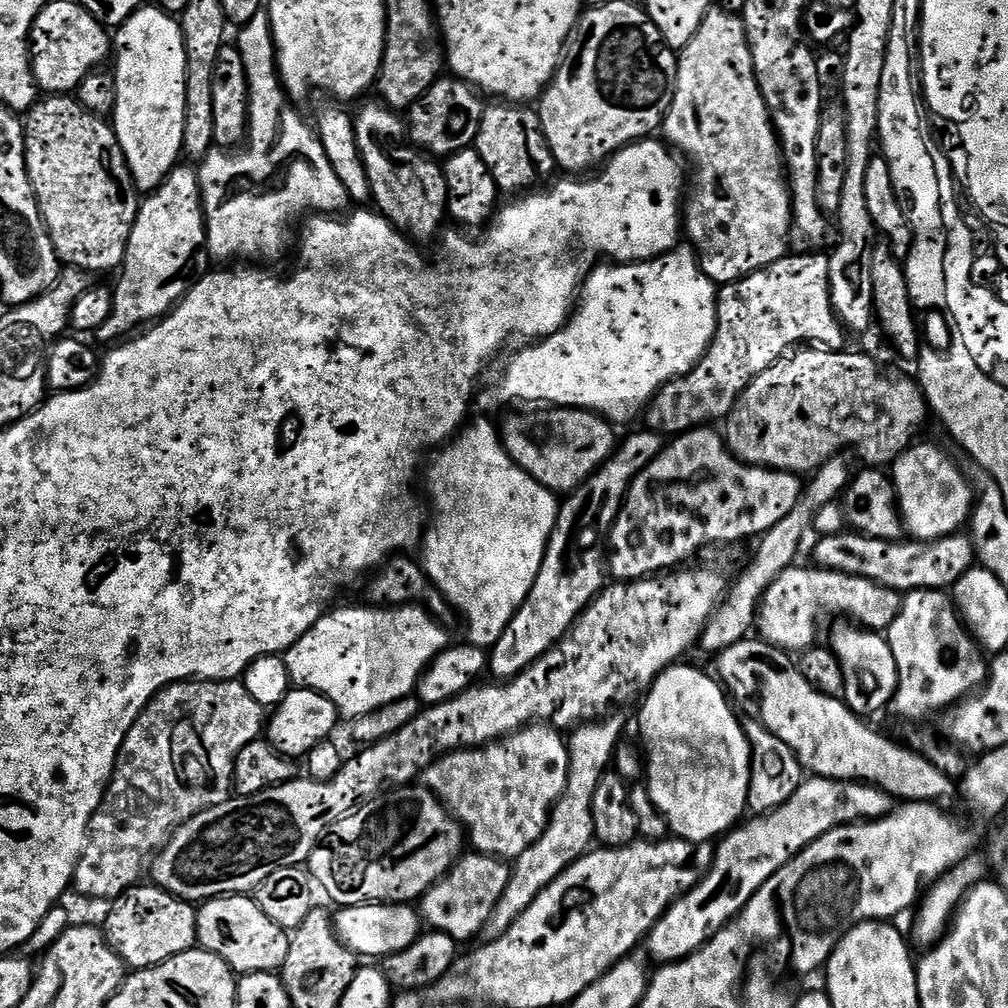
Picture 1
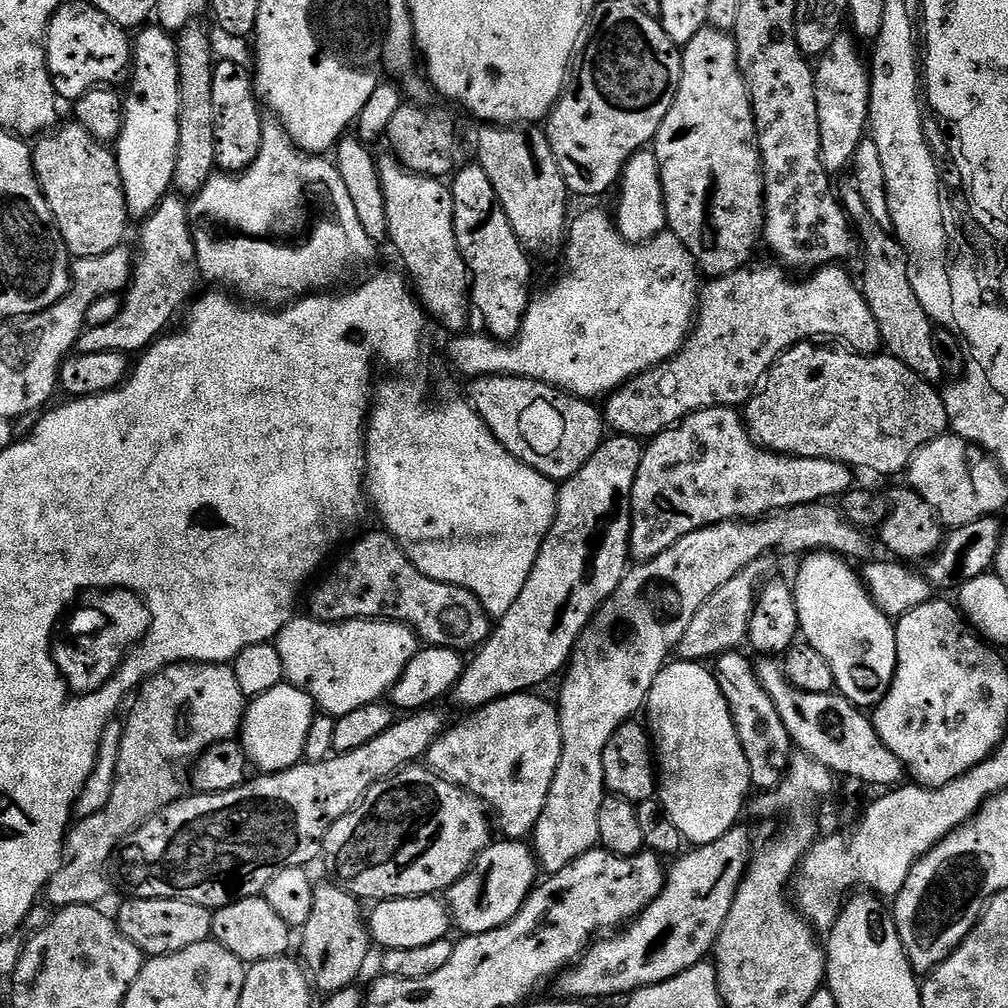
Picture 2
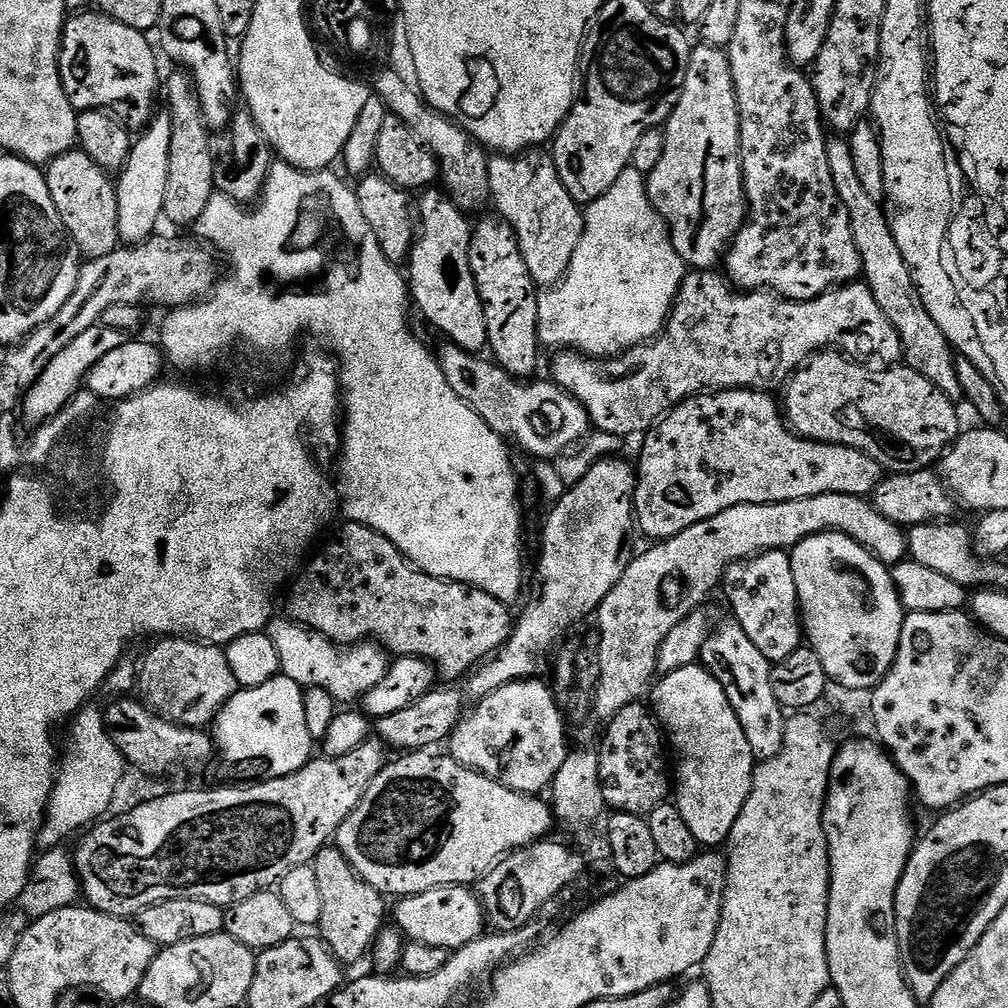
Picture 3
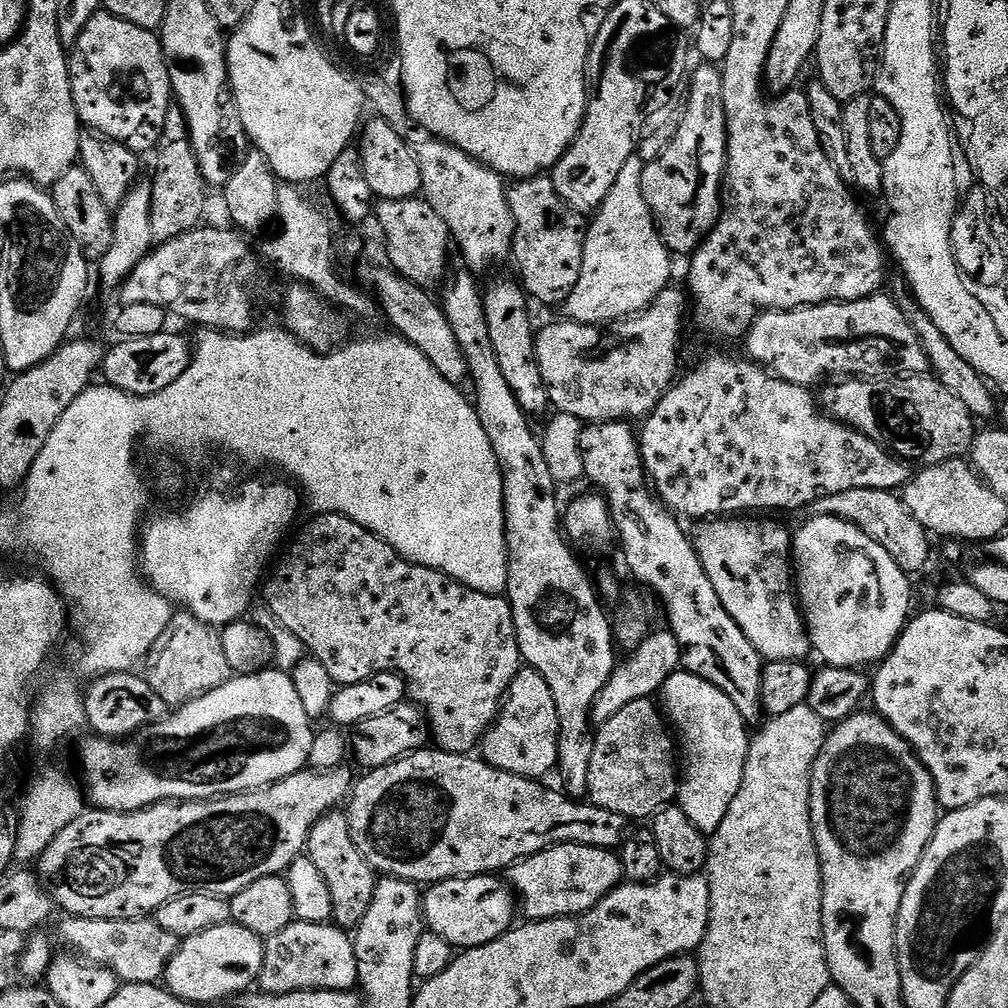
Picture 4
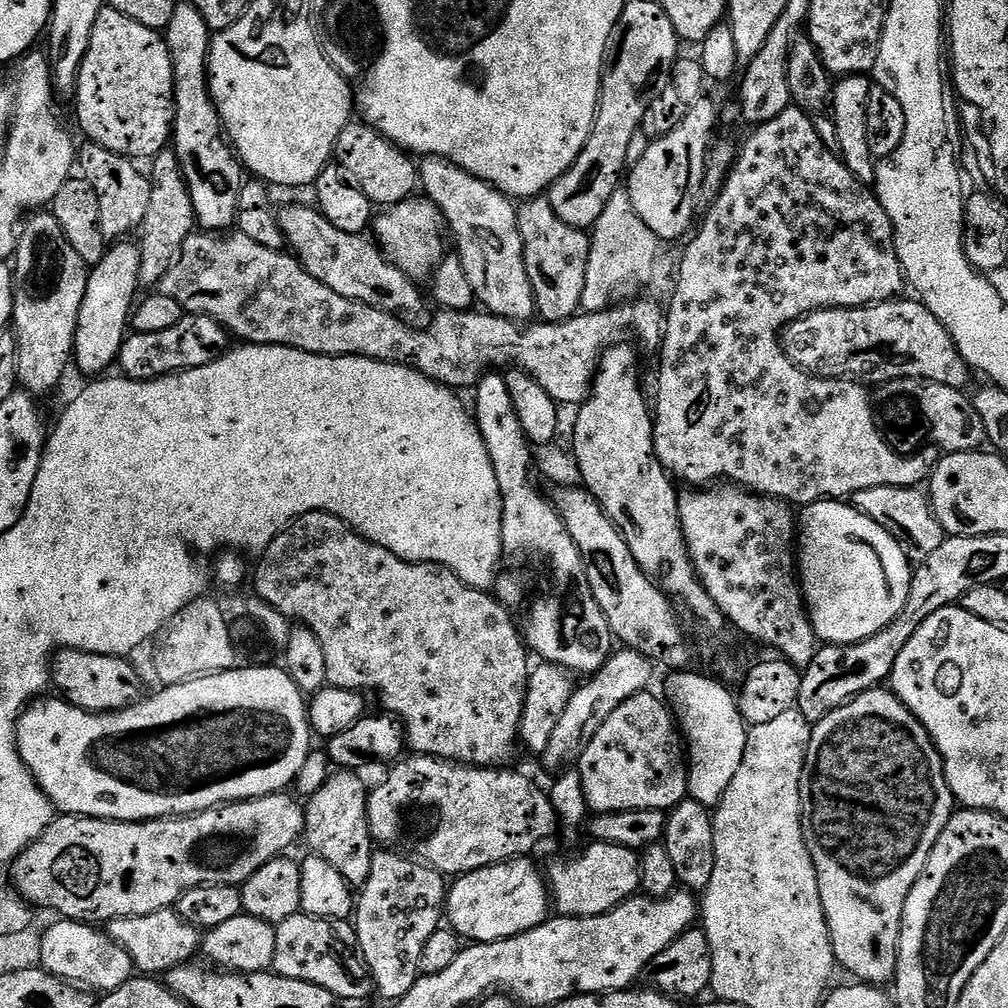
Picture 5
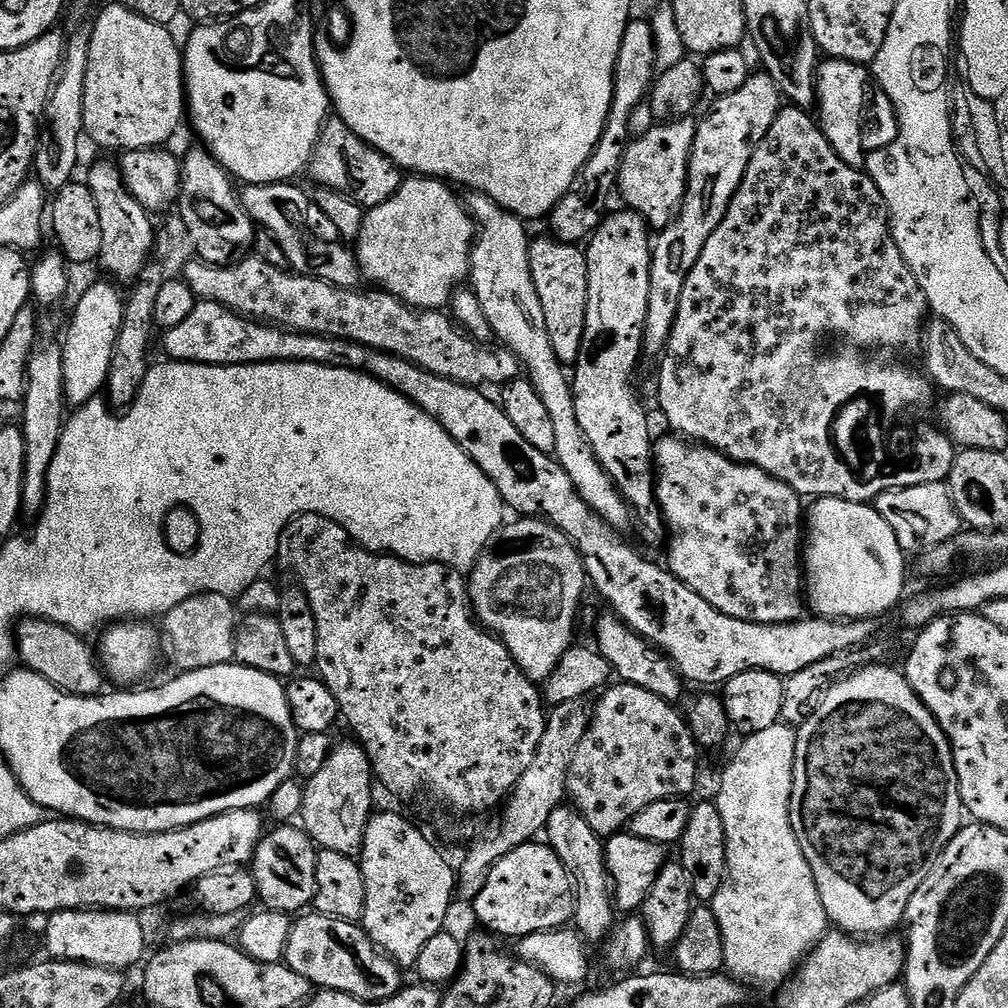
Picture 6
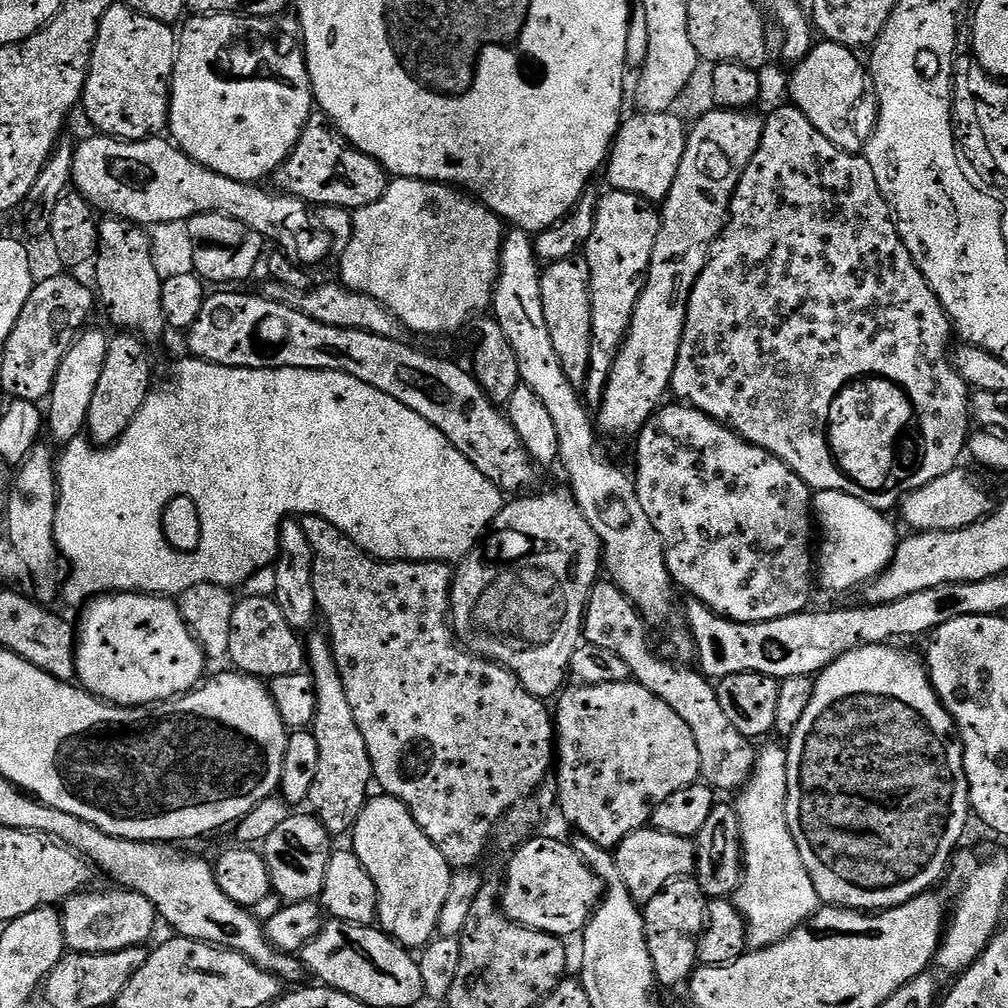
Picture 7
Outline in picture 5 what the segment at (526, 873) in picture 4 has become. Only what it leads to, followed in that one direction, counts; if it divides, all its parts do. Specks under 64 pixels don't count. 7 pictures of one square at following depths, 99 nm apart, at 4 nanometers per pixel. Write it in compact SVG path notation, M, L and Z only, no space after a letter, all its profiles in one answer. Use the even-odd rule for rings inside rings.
M589 843L589 848L581 850L576 856L568 856L565 860L556 860L546 868L546 881L550 893L550 904L562 916L604 916L614 910L622 902L631 900L641 891L640 857L641 853L634 848L617 844Z

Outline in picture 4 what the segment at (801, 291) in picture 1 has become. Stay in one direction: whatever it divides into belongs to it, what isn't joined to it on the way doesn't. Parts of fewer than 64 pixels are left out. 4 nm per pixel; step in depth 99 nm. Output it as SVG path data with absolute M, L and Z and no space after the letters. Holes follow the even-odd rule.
M664 288L648 308L633 316L613 320L607 326L579 324L576 320L561 318L557 324L541 327L536 333L536 353L552 399L551 407L557 413L565 412L588 424L609 424L612 420L640 422L650 415L672 389L681 371L680 339L684 336L684 316L686 320L690 312L690 296L680 288ZM885 294L867 296L854 302L810 304L785 312L761 311L746 333L747 359L761 368L767 368L787 384L813 386L827 376L836 378L895 378L905 374L924 374L929 371L926 350L918 334L910 326L899 303Z

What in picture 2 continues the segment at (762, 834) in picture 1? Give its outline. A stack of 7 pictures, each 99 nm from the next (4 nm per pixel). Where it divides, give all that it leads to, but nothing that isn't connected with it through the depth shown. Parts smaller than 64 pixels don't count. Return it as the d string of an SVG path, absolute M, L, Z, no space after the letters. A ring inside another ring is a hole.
M737 826L722 834L722 838L688 851L692 852L685 851L675 861L677 864L667 869L664 889L658 894L658 898L654 898L654 902L650 902L650 906L631 921L626 930L597 939L575 964L560 973L555 984L557 983L556 988L560 991L557 993L561 997L591 1002L599 996L616 996L619 992L631 994L638 988L645 988L647 984L657 984L690 970L690 966L701 963L707 957L704 955L707 952L709 955L715 949L716 939L720 937L726 914L730 914L730 906L734 902L738 886L748 873L754 847L748 841L747 830L743 826Z

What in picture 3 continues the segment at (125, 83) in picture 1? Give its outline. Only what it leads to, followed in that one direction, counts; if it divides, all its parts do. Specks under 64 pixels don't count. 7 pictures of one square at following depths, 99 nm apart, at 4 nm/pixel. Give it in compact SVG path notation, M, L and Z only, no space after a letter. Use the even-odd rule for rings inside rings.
M167 114L153 115L147 128L135 137L132 153L118 173L115 181L118 198L118 234L125 245L142 244L152 239L157 231L156 223L161 223L166 202L166 177L170 171L170 118Z

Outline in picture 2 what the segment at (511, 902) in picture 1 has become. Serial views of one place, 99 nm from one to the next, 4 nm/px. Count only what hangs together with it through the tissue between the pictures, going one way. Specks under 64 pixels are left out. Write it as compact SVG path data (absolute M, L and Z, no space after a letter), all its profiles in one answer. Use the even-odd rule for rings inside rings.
M831 503L800 504L796 508L786 508L783 512L774 512L763 518L727 520L721 524L699 528L694 530L694 534L686 534L686 538L678 538L678 542L674 542L670 550L658 554L658 558L645 560L628 568L621 584L601 605L588 627L580 633L576 648L572 651L572 659L568 661L562 676L564 685L560 688L560 700L558 699L562 758L558 762L554 782L550 782L546 806L530 836L536 862L545 873L561 872L563 868L570 866L570 862L599 845L598 814L602 814L602 802L606 795L602 770L606 746L617 730L627 720L633 719L639 708L641 711L645 707L650 686L654 686L654 678L658 678L664 665L669 663L671 656L668 655L677 651L680 639L702 604L755 559L778 553L776 551L811 554L827 550L852 562L871 561L874 556L872 540L864 530L863 527L851 524L839 507ZM644 596L656 608L644 608Z

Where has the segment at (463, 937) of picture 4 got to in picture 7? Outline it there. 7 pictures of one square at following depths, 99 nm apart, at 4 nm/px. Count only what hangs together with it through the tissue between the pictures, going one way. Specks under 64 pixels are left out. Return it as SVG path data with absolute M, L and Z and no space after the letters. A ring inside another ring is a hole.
M536 836L533 840L525 839L520 849L512 856L508 864L508 877L504 880L504 888L499 893L498 899L501 908L514 922L551 936L569 938L575 934L583 933L592 913L600 904L604 895L605 884L590 870L590 866L578 853L572 849L571 843L563 844L552 836Z

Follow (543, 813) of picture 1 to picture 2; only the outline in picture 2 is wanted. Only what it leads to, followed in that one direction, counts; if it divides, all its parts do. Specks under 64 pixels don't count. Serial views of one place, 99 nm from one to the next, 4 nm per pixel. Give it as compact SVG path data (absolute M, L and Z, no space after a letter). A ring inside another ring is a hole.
M519 692L475 709L461 724L441 732L426 757L432 771L467 788L493 813L496 811L495 821L497 818L501 833L510 840L524 840L535 829L562 758L557 705L536 695L540 694Z

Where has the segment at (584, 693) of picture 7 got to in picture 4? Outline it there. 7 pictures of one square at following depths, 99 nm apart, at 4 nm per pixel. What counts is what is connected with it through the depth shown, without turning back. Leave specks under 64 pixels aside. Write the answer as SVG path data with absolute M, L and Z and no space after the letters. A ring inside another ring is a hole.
M651 699L638 700L630 702L628 706L622 707L618 714L614 714L609 721L599 725L598 731L595 733L596 741L594 742L594 754L590 754L590 782L588 783L587 799L593 804L602 806L602 810L614 810L614 814L622 814L627 816L629 821L636 822L645 816L651 818L660 811L661 808L669 807L679 797L680 794L680 777L678 775L678 744L674 739L673 733L670 731L669 721L666 719L665 713L659 707L652 705Z

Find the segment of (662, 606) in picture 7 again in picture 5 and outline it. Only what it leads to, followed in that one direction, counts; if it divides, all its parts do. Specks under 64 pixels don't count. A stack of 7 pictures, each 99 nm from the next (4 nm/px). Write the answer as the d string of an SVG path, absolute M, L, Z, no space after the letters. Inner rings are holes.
M426 156L418 164L418 184L423 195L438 206L449 233L456 235L456 248L462 267L466 269L466 278L470 278L470 286L474 286L479 307L494 316L501 316L513 322L528 322L537 315L534 290L530 286L530 278L526 274L524 261L524 243L518 230L516 217L517 205L494 186L485 180L474 178L466 170L441 156Z

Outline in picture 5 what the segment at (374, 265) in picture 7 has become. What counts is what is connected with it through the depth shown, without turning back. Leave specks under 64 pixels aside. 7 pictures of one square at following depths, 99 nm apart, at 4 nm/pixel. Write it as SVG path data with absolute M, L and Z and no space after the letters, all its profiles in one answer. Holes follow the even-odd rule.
M409 198L401 204L385 207L384 212L375 217L375 243L384 257L398 270L402 270L411 280L424 282L435 273L436 268L446 255L443 236L446 236L444 215L434 201L427 198Z

